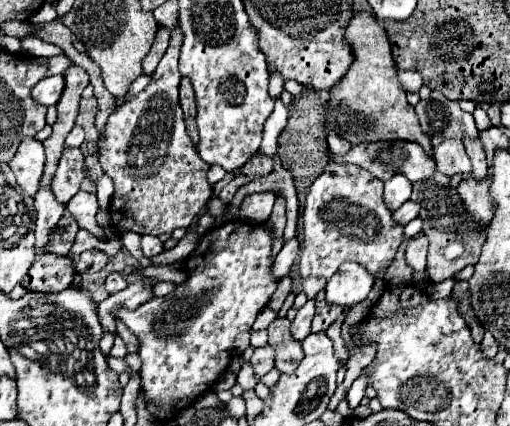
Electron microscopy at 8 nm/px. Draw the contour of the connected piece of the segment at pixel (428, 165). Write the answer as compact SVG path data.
M394 140L394 142L370 142L370 144L358 144L352 146L344 156L334 156L334 162L342 162L342 164L356 164L362 166L364 170L368 170L370 174L374 174L376 178L380 178L382 182L390 180L392 174L404 174L410 182L418 182L424 178L430 178L430 174L434 174L436 170L436 162L432 158L426 158L424 150L414 144L414 142L404 142L404 140Z

